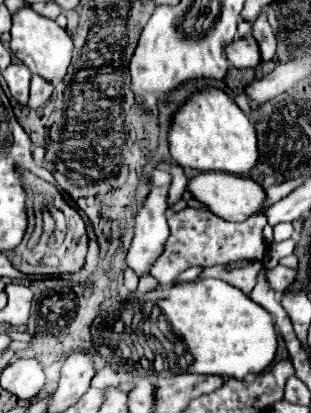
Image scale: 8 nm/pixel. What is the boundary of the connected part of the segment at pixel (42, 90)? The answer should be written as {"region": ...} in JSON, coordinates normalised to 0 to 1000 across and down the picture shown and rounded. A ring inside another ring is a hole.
{"region":[[[109,182],[103,186],[103,206],[96,206],[96,245],[90,254],[96,259],[129,259],[135,249],[154,245],[154,235],[167,230],[167,201],[161,196],[141,196],[129,182]]]}

